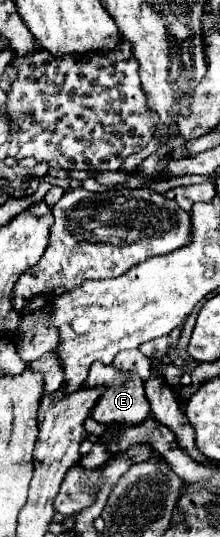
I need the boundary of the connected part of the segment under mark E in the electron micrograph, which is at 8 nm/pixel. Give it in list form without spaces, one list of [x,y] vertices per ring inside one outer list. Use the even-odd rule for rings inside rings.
[[[93,364],[89,368],[89,376],[87,382],[93,382],[93,386],[103,388],[103,394],[99,396],[97,404],[91,410],[91,418],[101,422],[101,424],[109,424],[109,422],[125,422],[125,424],[139,424],[141,420],[145,420],[145,416],[149,416],[151,408],[149,402],[145,398],[145,390],[143,390],[143,380],[137,378],[135,374],[123,374],[119,372],[113,364],[105,366],[105,364]]]

